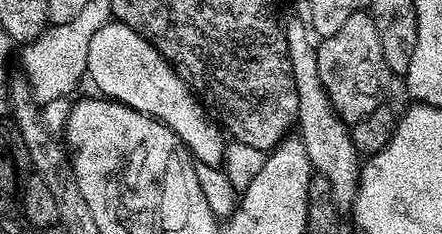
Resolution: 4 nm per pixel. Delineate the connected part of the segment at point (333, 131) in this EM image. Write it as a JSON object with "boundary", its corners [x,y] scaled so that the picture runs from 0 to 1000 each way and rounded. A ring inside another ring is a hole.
{"boundary":[[[683,77],[643,94],[640,137],[676,410],[670,538],[674,556],[681,551],[679,607],[688,620],[710,726],[749,786],[751,846],[762,885],[792,889],[810,816],[810,765],[817,756],[817,679],[801,637],[792,547],[756,479],[729,342],[722,338],[717,205],[710,171],[704,175],[706,154],[692,94]]]}

